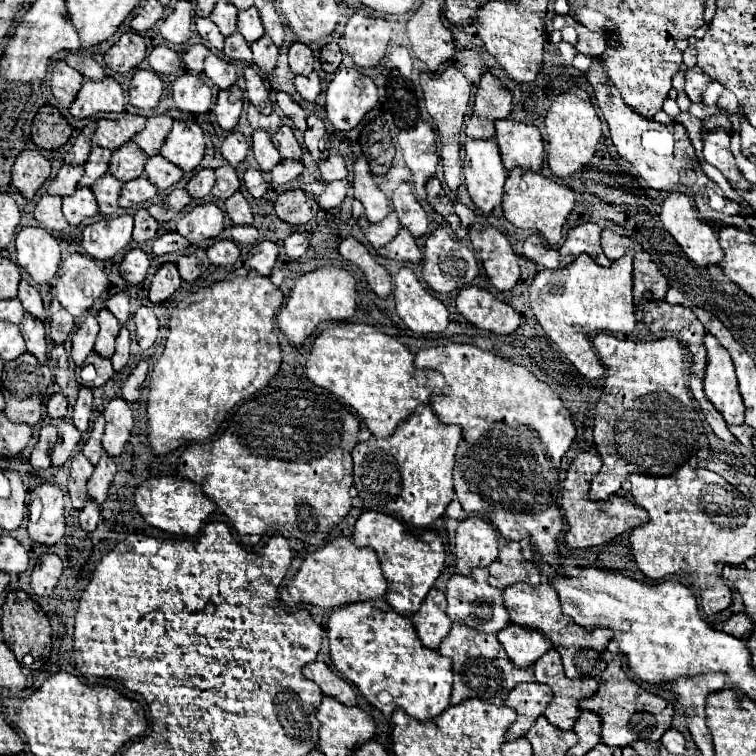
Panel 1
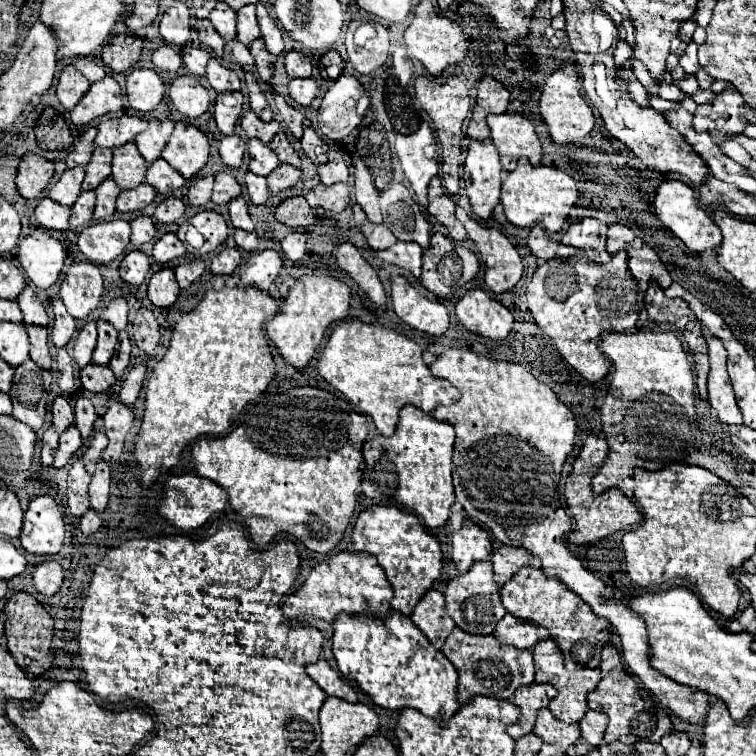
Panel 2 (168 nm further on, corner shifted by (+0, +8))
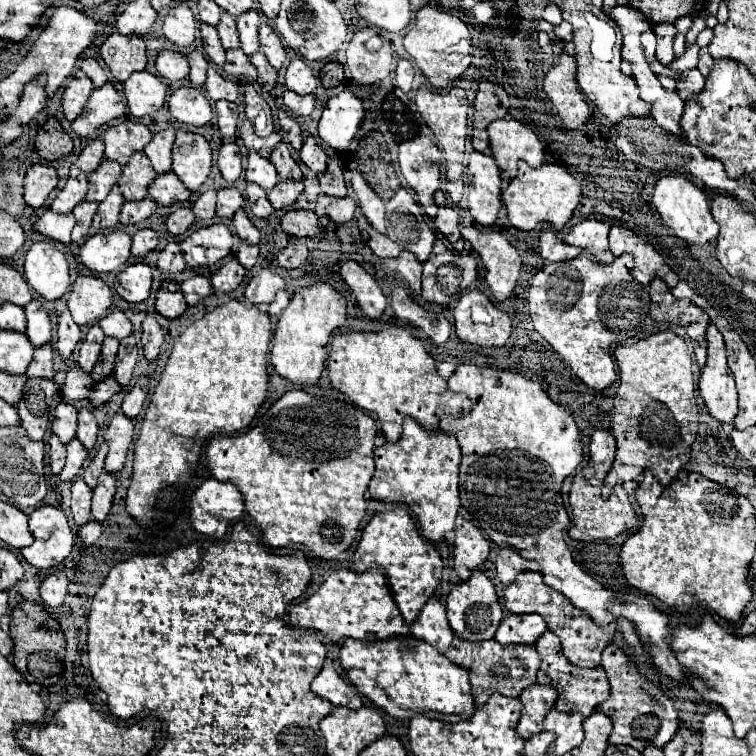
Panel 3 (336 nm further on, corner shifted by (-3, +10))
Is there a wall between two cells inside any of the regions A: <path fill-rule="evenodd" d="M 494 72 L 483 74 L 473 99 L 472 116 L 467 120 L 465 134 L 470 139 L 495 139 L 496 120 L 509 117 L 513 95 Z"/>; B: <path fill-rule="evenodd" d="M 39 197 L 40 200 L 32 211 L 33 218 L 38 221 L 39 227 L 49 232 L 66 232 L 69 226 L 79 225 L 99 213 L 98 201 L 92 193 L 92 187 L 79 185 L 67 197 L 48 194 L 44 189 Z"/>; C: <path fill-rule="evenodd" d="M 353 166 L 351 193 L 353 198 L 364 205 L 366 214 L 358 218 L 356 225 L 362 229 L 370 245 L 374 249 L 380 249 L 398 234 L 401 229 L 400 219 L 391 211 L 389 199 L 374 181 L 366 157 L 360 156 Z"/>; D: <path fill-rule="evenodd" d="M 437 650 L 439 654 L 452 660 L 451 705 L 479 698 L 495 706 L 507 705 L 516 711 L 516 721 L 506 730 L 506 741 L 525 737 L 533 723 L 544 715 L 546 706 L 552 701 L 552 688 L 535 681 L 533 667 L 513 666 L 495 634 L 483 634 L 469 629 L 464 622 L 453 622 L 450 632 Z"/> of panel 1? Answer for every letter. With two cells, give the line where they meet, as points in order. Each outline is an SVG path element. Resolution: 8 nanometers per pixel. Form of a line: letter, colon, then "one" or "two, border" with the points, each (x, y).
A: one
B: two, border (63, 197), (62, 215), (70, 225)
C: two, border (390, 210), (380, 221), (376, 222), (368, 220), (365, 216)
D: two, border (535, 681), (521, 681), (516, 684), (507, 693), (504, 704)

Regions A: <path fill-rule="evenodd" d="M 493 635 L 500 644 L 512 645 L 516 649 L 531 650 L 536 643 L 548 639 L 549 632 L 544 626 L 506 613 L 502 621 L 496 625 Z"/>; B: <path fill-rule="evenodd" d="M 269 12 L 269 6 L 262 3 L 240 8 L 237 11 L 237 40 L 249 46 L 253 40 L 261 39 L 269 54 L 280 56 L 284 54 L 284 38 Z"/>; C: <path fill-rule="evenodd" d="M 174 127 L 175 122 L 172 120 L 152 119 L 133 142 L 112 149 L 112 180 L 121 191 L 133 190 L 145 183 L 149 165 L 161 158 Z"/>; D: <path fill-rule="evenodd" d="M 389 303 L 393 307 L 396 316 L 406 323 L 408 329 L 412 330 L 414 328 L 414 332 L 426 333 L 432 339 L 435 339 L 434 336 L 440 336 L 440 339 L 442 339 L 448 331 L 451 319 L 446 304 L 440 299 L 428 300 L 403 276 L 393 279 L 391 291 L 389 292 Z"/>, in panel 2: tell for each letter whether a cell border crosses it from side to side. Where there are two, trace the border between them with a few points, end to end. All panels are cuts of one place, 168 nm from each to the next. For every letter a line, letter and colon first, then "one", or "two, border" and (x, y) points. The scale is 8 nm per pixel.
A: one
B: two, border (255, 5), (256, 21), (261, 38)
C: two, border (133, 140), (137, 151), (149, 164)
D: one

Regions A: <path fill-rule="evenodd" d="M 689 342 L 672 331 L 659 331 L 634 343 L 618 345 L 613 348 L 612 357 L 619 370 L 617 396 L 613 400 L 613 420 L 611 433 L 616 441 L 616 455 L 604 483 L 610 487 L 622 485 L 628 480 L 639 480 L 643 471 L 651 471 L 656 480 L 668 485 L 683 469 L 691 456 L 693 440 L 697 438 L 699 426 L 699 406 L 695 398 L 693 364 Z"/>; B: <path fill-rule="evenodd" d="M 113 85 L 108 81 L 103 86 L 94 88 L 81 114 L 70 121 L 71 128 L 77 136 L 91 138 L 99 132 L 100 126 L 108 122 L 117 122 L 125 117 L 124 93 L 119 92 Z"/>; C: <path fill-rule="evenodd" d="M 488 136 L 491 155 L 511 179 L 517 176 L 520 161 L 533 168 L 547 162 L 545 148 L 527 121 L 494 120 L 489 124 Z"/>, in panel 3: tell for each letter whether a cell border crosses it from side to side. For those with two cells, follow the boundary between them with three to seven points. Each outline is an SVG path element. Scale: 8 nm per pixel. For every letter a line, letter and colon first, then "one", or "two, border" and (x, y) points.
A: one
B: one
C: one

